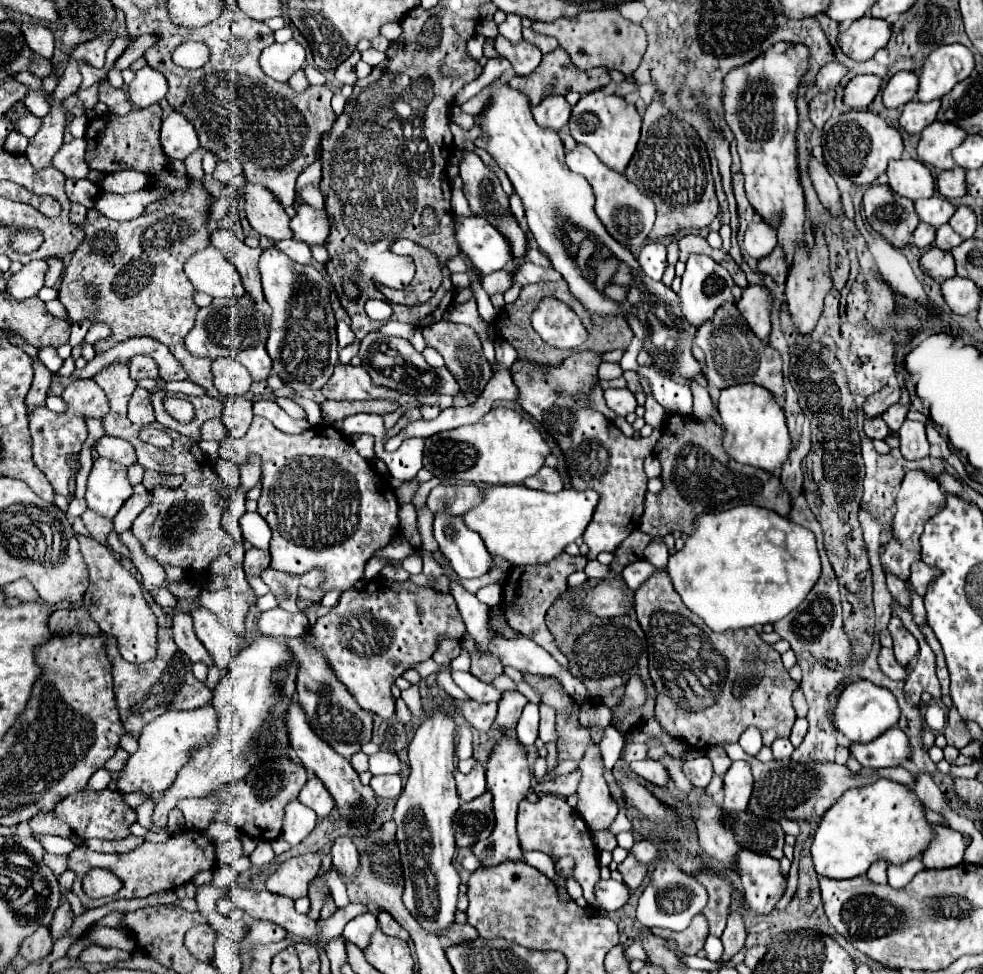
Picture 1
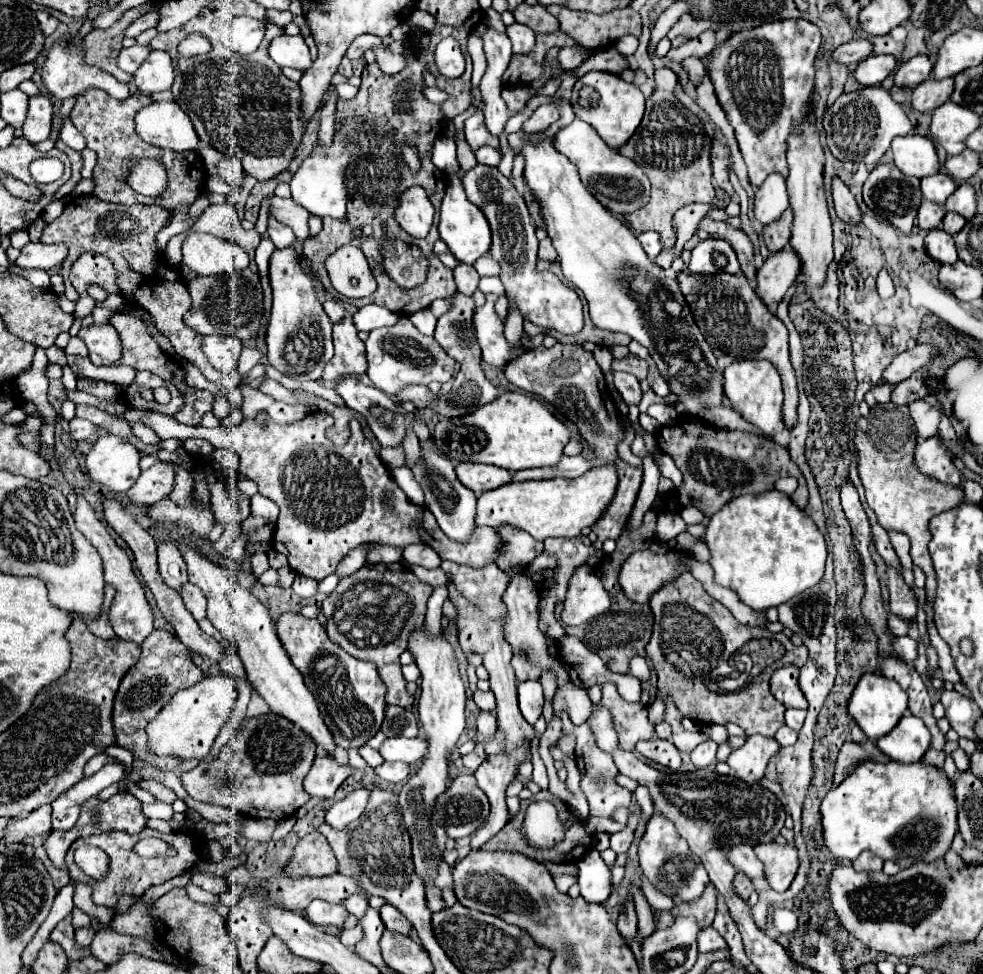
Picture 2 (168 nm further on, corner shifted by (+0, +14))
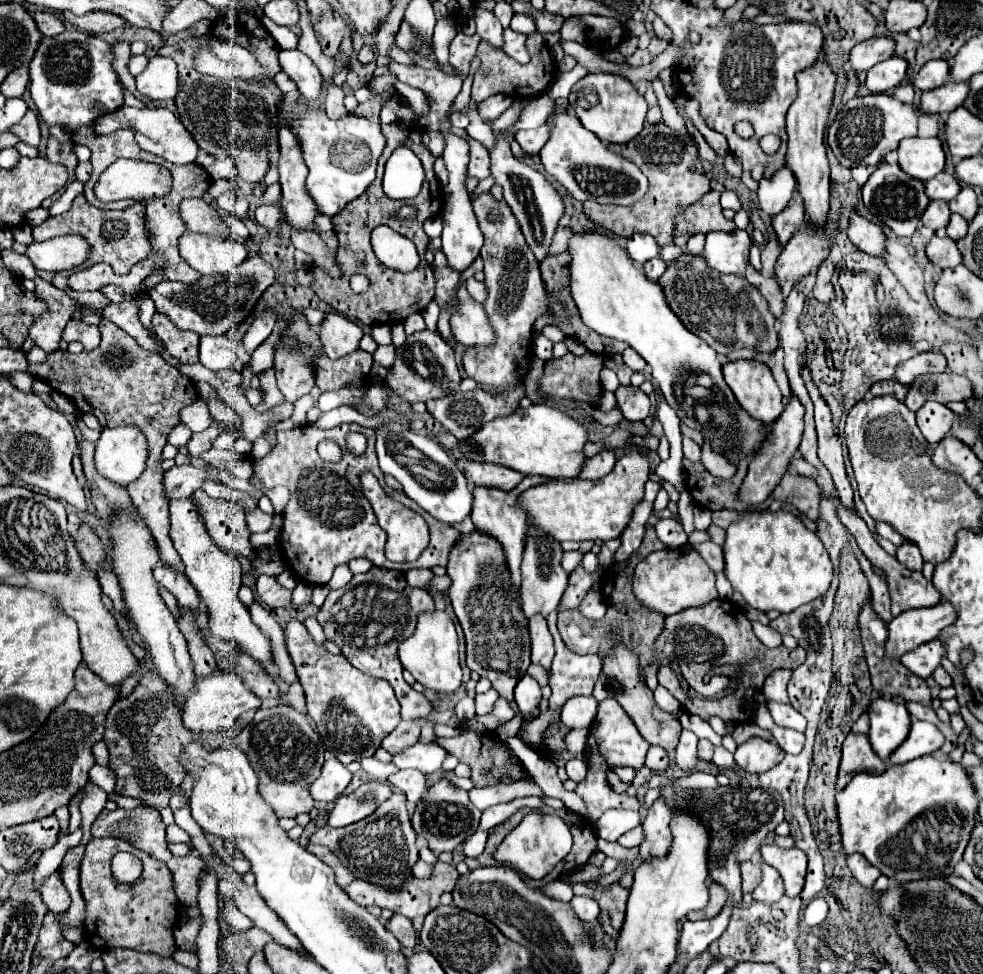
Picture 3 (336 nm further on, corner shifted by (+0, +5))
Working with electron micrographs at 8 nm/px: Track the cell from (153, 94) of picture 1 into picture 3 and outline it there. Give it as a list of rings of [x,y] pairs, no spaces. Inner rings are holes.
[[[154,56],[146,70],[136,78],[138,92],[150,100],[168,100],[178,92],[178,72],[172,58]]]

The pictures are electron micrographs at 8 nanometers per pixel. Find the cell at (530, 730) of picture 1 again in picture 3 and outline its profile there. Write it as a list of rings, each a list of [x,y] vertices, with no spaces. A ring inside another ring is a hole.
[[[526,674],[526,676],[518,682],[518,686],[516,686],[516,690],[514,690],[514,696],[516,696],[516,704],[518,704],[520,712],[526,714],[526,716],[532,714],[532,712],[540,706],[540,700],[542,700],[540,686],[538,686],[538,682],[536,682],[530,674]]]

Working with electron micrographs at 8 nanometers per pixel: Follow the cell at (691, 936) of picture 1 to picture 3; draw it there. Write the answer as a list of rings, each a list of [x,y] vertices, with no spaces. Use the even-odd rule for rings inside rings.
[[[710,884],[710,900],[708,900],[706,908],[704,910],[696,910],[696,912],[690,912],[686,918],[688,920],[708,920],[708,918],[714,918],[724,908],[726,898],[728,898],[728,894],[724,894],[724,890],[720,890],[720,886]]]

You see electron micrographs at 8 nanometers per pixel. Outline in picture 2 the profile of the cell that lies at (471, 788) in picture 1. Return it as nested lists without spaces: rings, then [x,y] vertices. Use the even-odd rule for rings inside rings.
[[[480,711],[478,717],[476,717],[476,727],[478,727],[478,731],[480,731],[482,735],[492,737],[494,731],[498,729],[498,725],[496,725],[496,715],[494,715],[494,713],[484,713],[484,711]]]

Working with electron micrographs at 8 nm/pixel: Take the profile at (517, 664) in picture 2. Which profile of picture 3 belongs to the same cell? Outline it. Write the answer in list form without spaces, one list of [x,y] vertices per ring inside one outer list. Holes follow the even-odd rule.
[[[534,616],[528,622],[528,632],[530,632],[530,646],[532,646],[532,664],[542,666],[544,670],[550,670],[552,656],[554,656],[554,644],[552,636],[548,632],[546,620],[540,616]]]

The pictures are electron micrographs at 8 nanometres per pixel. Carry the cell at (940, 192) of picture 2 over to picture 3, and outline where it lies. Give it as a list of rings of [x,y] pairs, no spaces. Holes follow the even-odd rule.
[[[940,172],[938,176],[926,182],[926,194],[930,200],[950,202],[952,198],[958,196],[958,192],[960,192],[960,182],[946,172]]]

